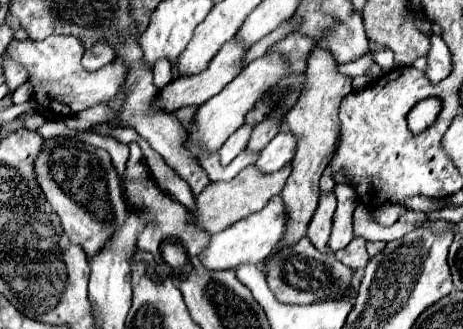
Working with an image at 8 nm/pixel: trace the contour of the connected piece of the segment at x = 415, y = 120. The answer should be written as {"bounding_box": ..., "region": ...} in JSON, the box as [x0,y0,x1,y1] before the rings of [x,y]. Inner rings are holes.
{"bounding_box":[408,98,442,134],"region":[[[426,98],[426,100],[418,102],[418,106],[414,106],[408,114],[408,128],[414,134],[424,132],[428,126],[434,124],[440,108],[442,108],[442,104],[438,98]]]}

